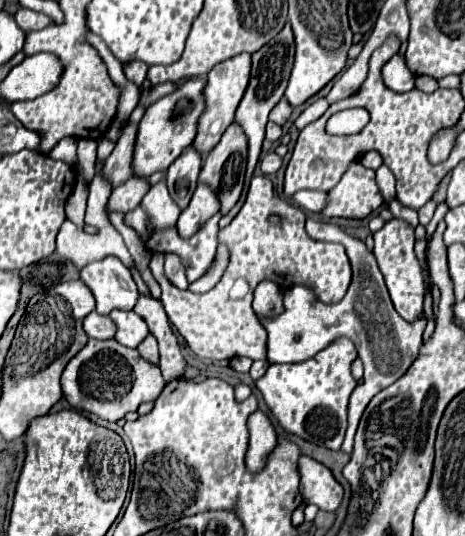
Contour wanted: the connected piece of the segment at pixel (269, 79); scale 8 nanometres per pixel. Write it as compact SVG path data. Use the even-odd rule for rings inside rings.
M286 24L282 28L282 32L272 42L268 42L266 46L262 46L258 52L252 54L252 76L250 76L250 84L248 84L248 90L246 90L246 94L244 94L244 98L242 98L242 102L240 102L240 106L236 110L236 122L244 128L244 132L248 136L248 160L244 188L242 196L240 196L234 208L220 218L218 223L220 229L225 228L232 222L232 218L238 214L246 200L250 181L260 158L268 114L280 102L280 98L284 96L288 78L290 78L290 70L292 70L292 62L294 62L294 34L292 34L290 24Z

